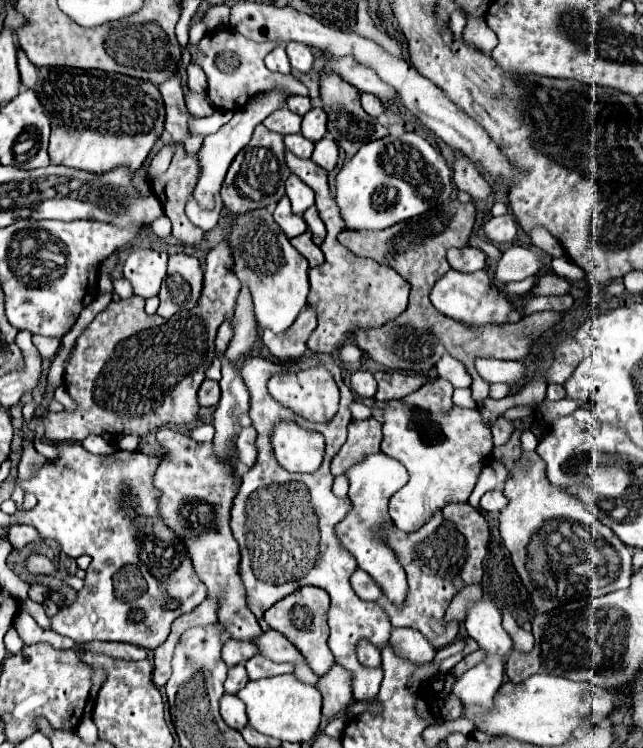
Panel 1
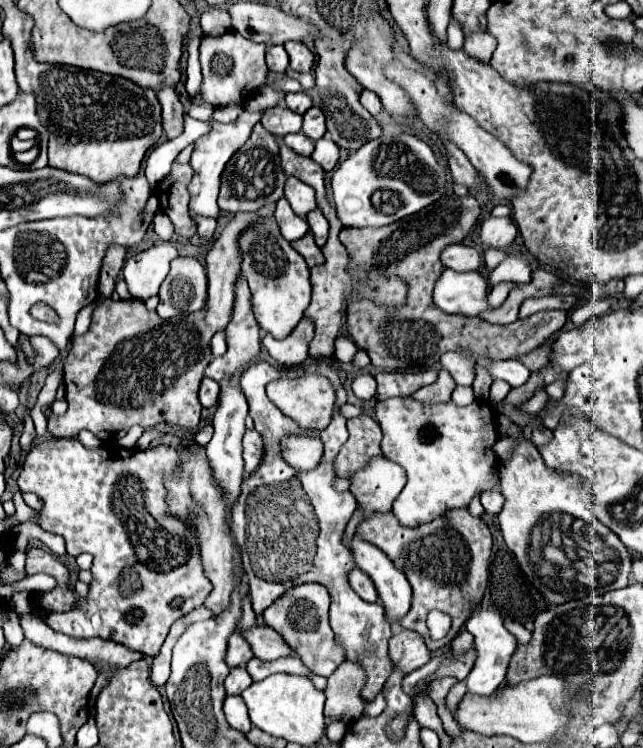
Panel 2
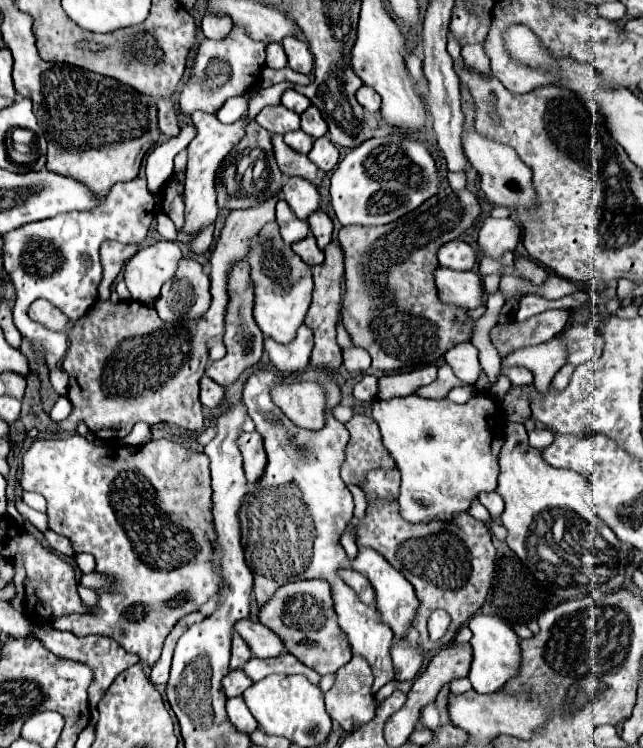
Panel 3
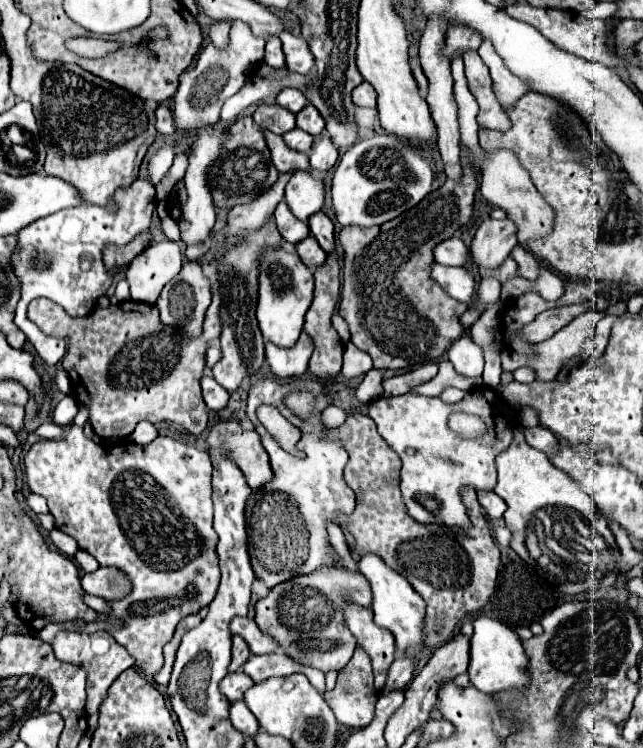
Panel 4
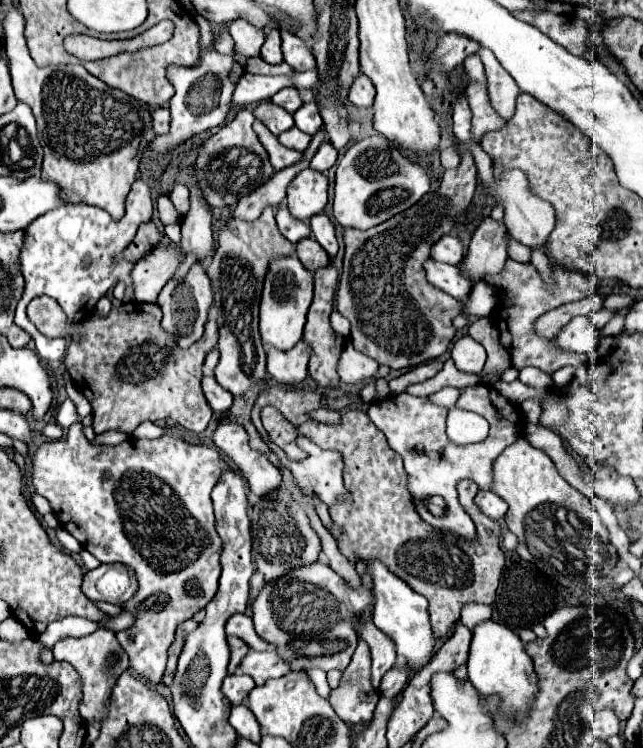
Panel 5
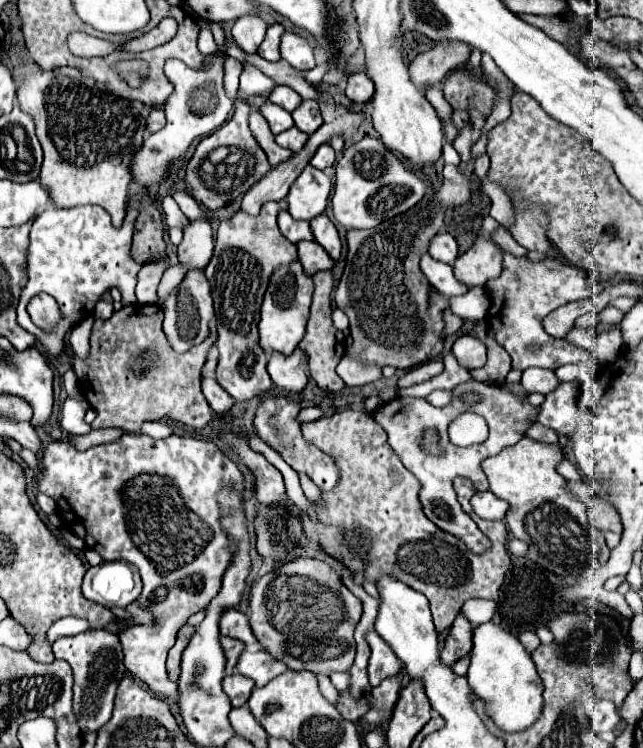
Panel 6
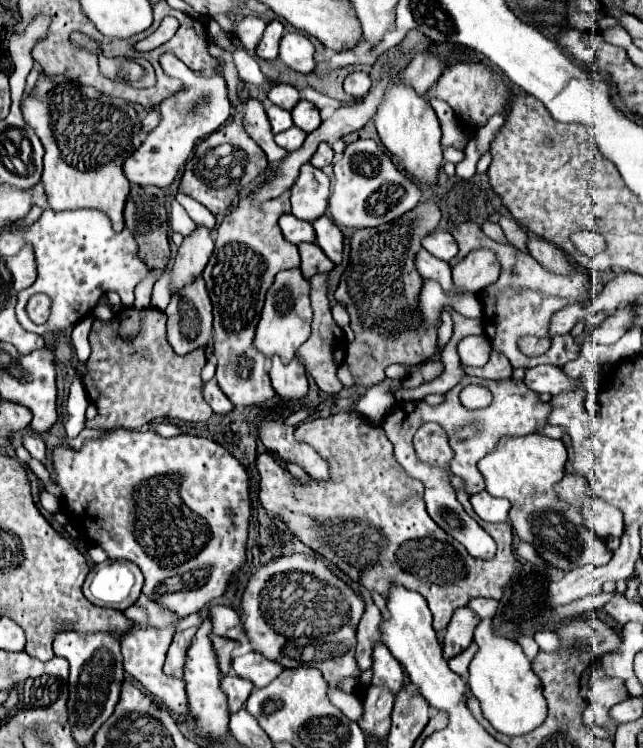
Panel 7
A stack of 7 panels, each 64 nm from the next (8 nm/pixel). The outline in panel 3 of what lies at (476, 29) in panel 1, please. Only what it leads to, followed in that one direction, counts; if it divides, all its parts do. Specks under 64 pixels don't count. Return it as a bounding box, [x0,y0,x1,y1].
[462,42,490,74]

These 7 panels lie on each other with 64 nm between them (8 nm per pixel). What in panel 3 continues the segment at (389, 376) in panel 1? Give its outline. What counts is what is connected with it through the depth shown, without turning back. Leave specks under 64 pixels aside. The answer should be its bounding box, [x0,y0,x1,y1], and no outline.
[378,366,438,400]

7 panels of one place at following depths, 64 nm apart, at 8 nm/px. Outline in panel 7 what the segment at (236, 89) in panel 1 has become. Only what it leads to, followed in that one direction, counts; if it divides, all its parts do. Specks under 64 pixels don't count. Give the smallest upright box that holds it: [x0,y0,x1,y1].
[124,16,266,186]

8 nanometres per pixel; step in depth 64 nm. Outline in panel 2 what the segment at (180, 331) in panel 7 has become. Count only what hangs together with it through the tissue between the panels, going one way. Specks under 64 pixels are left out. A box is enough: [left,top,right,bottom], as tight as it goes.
[156,256,206,318]

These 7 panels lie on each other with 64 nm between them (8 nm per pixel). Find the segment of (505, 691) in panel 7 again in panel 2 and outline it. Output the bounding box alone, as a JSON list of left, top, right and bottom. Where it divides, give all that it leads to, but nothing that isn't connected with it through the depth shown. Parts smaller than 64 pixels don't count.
[464,608,516,696]

